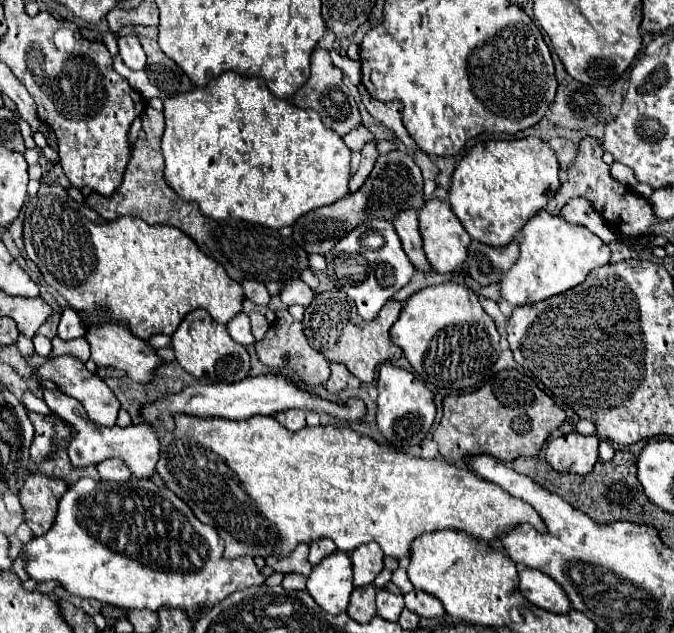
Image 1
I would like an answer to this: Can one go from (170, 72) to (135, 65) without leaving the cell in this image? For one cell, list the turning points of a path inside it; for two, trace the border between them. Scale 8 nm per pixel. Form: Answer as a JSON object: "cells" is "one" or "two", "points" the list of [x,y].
{"cells":"two","points":[[119,35],[138,37],[147,57],[147,65],[145,70]]}

